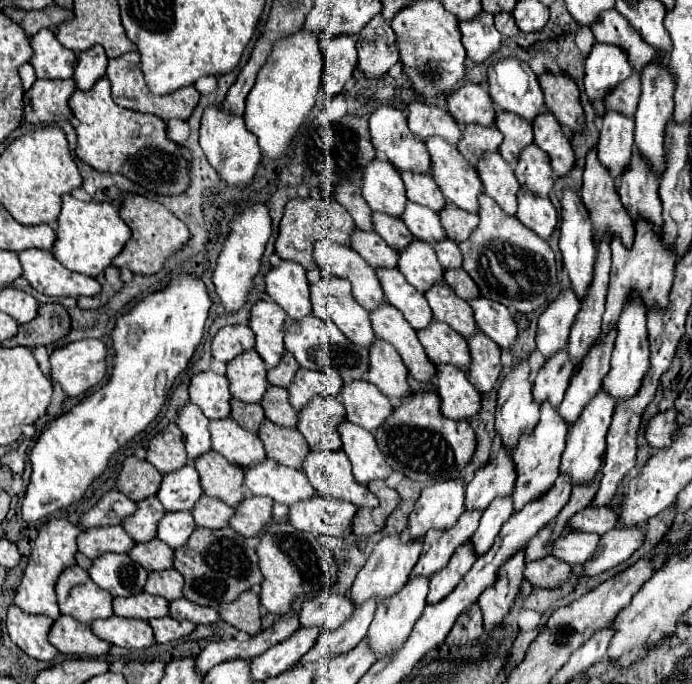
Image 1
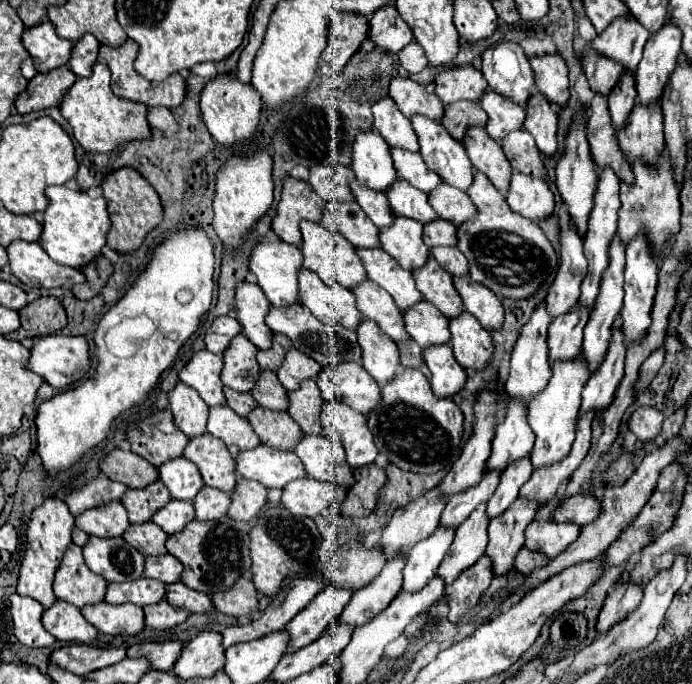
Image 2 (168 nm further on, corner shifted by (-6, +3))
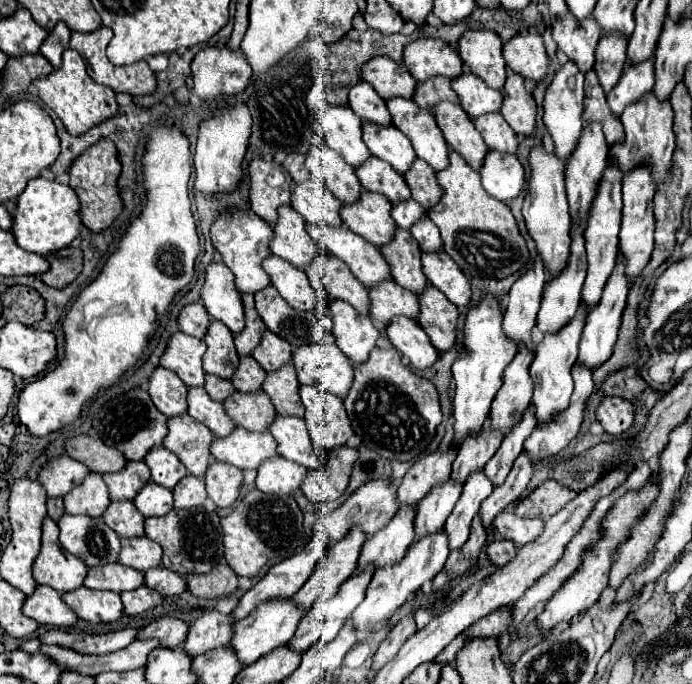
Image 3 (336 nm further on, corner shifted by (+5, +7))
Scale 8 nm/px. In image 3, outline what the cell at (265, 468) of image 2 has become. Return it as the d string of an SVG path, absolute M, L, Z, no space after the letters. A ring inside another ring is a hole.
M235 426L229 436L213 438L209 450L221 462L229 462L241 470L257 470L263 460L277 454L277 444L269 432L251 432Z

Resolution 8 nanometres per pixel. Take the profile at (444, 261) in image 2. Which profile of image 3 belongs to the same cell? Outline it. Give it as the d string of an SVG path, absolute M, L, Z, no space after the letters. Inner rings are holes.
M427 218L427 220L419 220L417 224L413 224L413 228L409 228L413 238L419 242L419 246L425 252L437 252L441 248L441 236L439 236L439 228Z

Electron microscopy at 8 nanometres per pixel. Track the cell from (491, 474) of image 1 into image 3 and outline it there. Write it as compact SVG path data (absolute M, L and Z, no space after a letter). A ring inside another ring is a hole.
M517 348L517 356L505 368L503 386L497 392L491 404L491 426L501 432L509 432L517 422L519 414L529 406L533 396L533 378L529 376L529 364L535 356L533 352L525 352L525 348Z

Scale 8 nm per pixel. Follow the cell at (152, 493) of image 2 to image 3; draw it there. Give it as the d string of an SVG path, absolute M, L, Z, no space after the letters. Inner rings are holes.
M129 460L121 472L111 472L103 476L111 500L133 500L139 488L149 480L149 468L143 462Z

